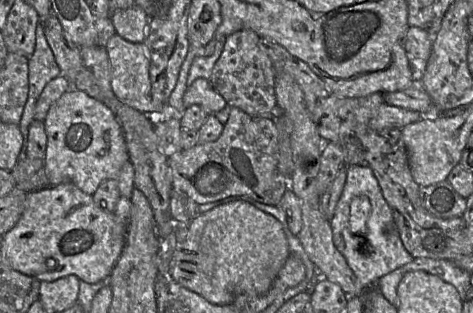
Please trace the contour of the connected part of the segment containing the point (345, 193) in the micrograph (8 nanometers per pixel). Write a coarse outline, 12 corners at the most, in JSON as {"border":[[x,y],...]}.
{"border":[[347,166],[329,222],[364,287],[414,260],[369,167]]}

